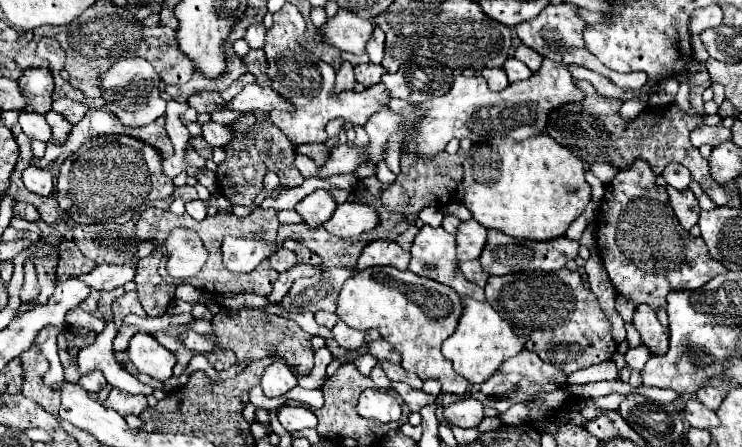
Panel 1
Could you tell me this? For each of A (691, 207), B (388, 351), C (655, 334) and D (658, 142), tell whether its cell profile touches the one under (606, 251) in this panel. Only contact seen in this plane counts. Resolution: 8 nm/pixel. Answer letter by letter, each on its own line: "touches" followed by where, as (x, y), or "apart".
A: touches (674, 211)
B: apart
C: touches (647, 305)
D: touches (645, 161)

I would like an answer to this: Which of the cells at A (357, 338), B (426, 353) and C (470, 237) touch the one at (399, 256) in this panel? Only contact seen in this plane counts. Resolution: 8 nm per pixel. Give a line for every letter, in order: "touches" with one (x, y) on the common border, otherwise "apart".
A: apart
B: touches (382, 265)
C: apart

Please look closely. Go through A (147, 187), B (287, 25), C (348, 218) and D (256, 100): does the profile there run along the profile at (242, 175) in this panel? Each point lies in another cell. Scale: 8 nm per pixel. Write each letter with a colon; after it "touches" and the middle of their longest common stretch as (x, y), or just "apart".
A: apart
B: touches (283, 133)
C: apart
D: touches (256, 110)

